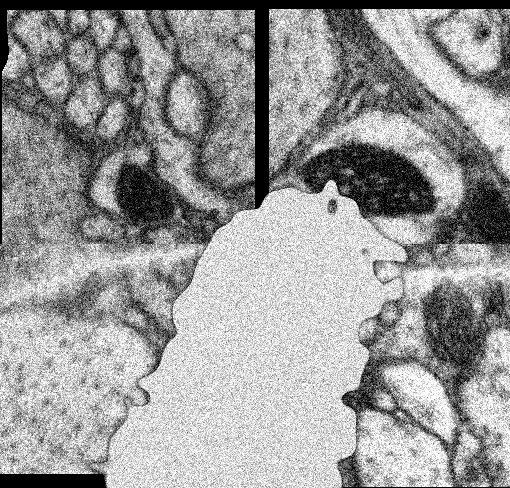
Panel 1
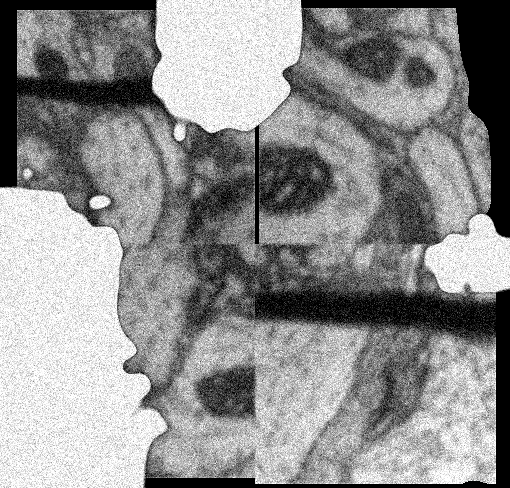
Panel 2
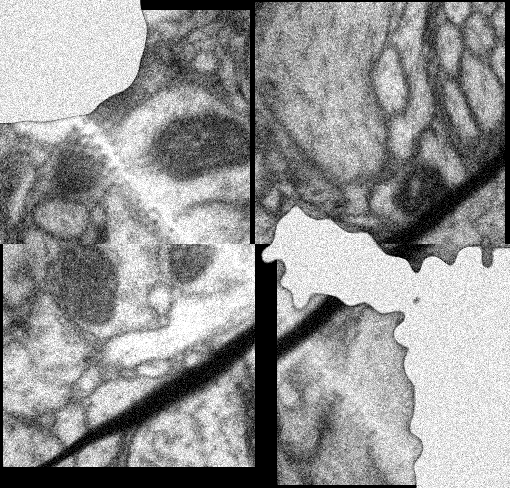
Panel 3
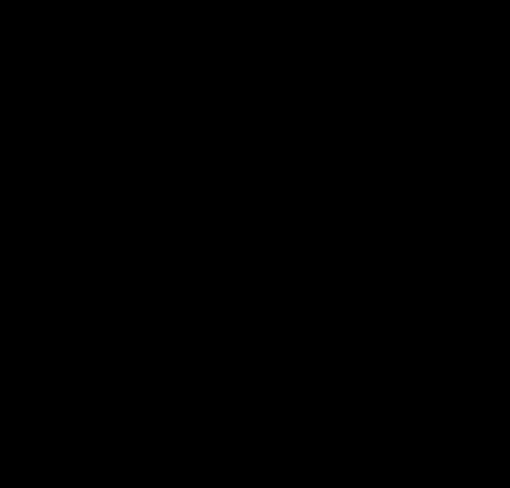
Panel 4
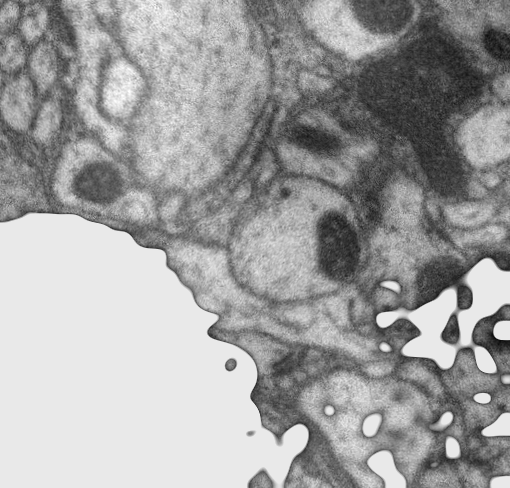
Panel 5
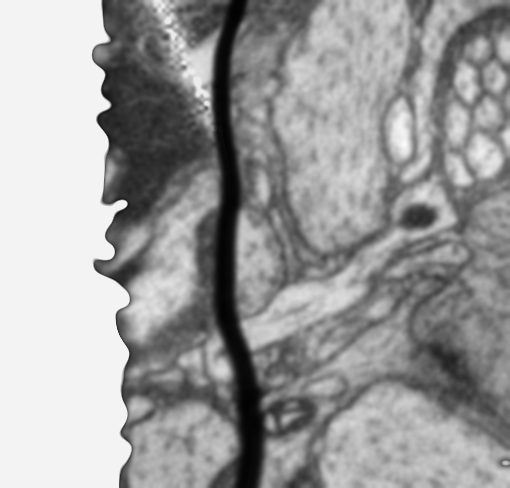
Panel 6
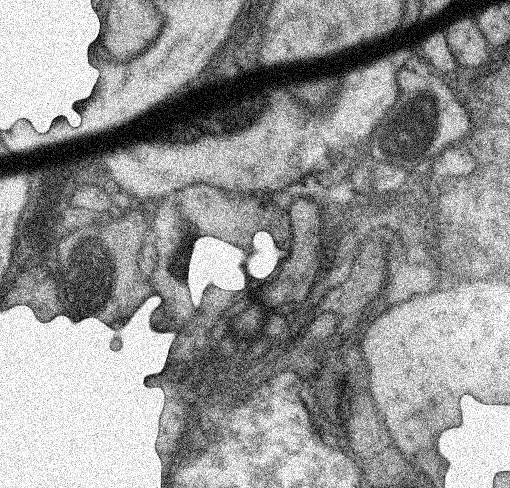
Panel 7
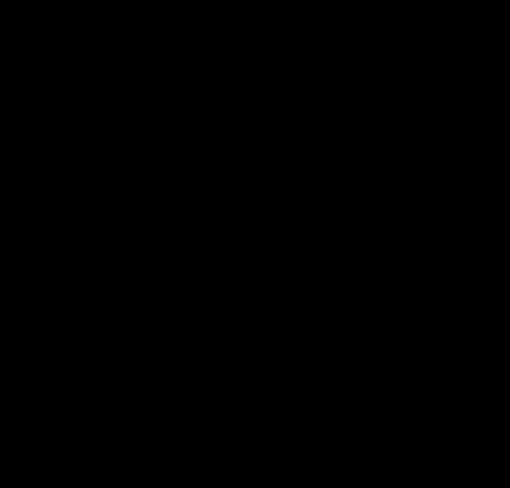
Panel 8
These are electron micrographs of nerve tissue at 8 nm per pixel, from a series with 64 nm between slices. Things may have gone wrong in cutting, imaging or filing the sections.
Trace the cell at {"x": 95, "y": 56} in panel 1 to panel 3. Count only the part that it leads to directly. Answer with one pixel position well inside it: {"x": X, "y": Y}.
{"x": 477, "y": 31}

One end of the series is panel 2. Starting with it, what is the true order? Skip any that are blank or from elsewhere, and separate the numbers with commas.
2, 7, 1, 3, 5, 6

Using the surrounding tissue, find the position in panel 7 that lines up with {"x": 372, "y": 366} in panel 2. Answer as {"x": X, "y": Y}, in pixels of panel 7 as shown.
{"x": 351, "y": 381}

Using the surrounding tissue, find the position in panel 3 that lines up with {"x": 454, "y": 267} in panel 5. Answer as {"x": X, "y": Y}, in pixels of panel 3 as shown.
{"x": 73, "y": 251}

